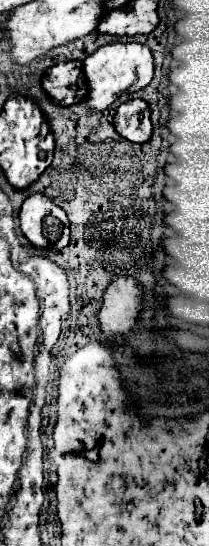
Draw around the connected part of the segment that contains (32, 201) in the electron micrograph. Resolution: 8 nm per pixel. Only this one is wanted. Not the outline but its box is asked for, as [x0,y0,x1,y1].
[20,194,68,248]

